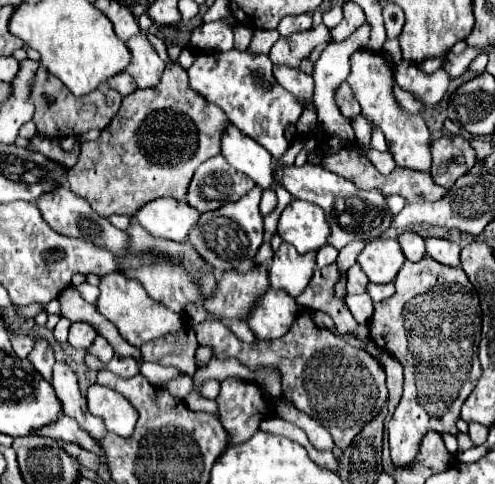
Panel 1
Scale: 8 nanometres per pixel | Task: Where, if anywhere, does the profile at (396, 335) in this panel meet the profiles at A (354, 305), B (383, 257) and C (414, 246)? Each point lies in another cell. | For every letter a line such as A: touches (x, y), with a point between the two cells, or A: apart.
A: touches (371, 314)
B: touches (399, 270)
C: touches (416, 261)

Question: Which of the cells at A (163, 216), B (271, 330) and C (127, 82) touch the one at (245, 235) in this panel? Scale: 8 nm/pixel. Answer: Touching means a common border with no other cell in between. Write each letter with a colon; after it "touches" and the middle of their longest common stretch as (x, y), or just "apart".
A: touches (192, 227)
B: apart
C: apart

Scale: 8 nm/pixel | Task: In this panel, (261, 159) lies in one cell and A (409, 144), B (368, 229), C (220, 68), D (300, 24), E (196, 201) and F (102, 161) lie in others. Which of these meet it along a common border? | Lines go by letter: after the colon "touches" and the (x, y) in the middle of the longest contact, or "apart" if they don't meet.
A: apart
B: touches (274, 173)
C: touches (254, 140)
D: apart
E: touches (238, 170)
F: touches (221, 138)

